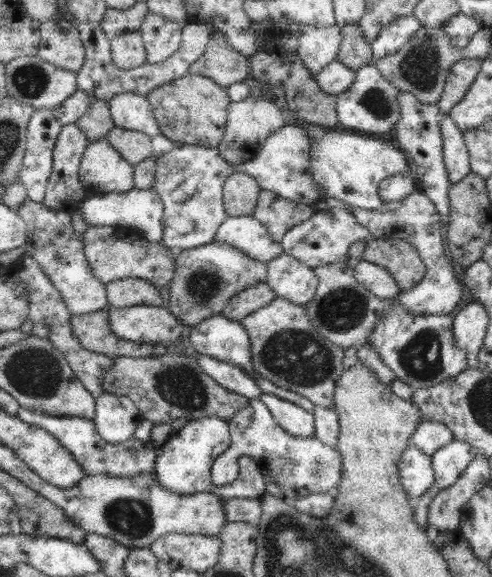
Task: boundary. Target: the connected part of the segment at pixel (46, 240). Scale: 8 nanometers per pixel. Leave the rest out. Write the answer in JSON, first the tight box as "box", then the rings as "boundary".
{"box":[17,198,108,315],"boundary":[[[29,198],[17,207],[17,213],[27,226],[24,254],[39,262],[47,277],[53,282],[53,286],[60,291],[67,310],[72,315],[84,315],[108,308],[106,285],[91,272],[83,251],[83,242],[77,238],[71,226],[71,215],[49,209],[43,202],[37,203]]]}

